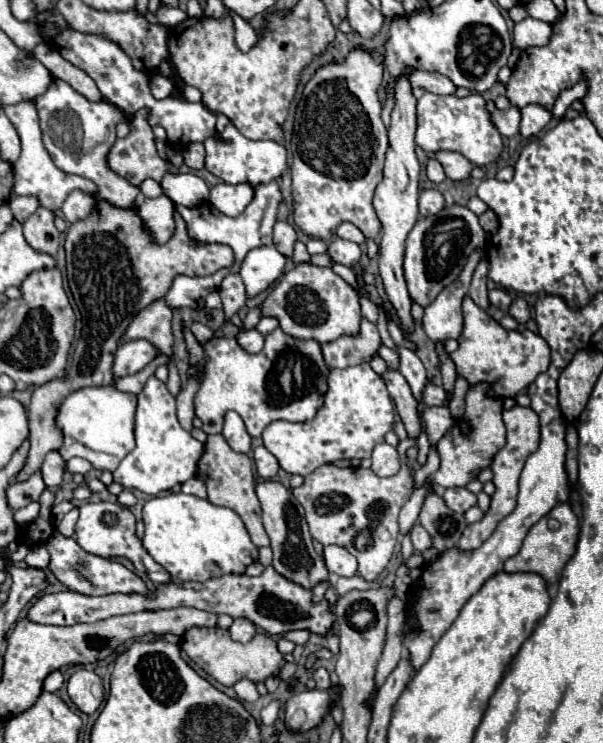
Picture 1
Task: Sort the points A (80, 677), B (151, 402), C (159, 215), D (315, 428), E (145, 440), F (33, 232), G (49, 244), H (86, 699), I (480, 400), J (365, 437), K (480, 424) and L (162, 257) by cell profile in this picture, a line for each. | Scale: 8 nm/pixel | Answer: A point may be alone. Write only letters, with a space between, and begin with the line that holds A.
A H
B E
C
D J
F G
I K
L

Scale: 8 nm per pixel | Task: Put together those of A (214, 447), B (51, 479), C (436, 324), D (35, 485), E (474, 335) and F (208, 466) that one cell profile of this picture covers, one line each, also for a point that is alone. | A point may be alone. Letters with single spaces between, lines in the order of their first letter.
A F
B
C
D
E

